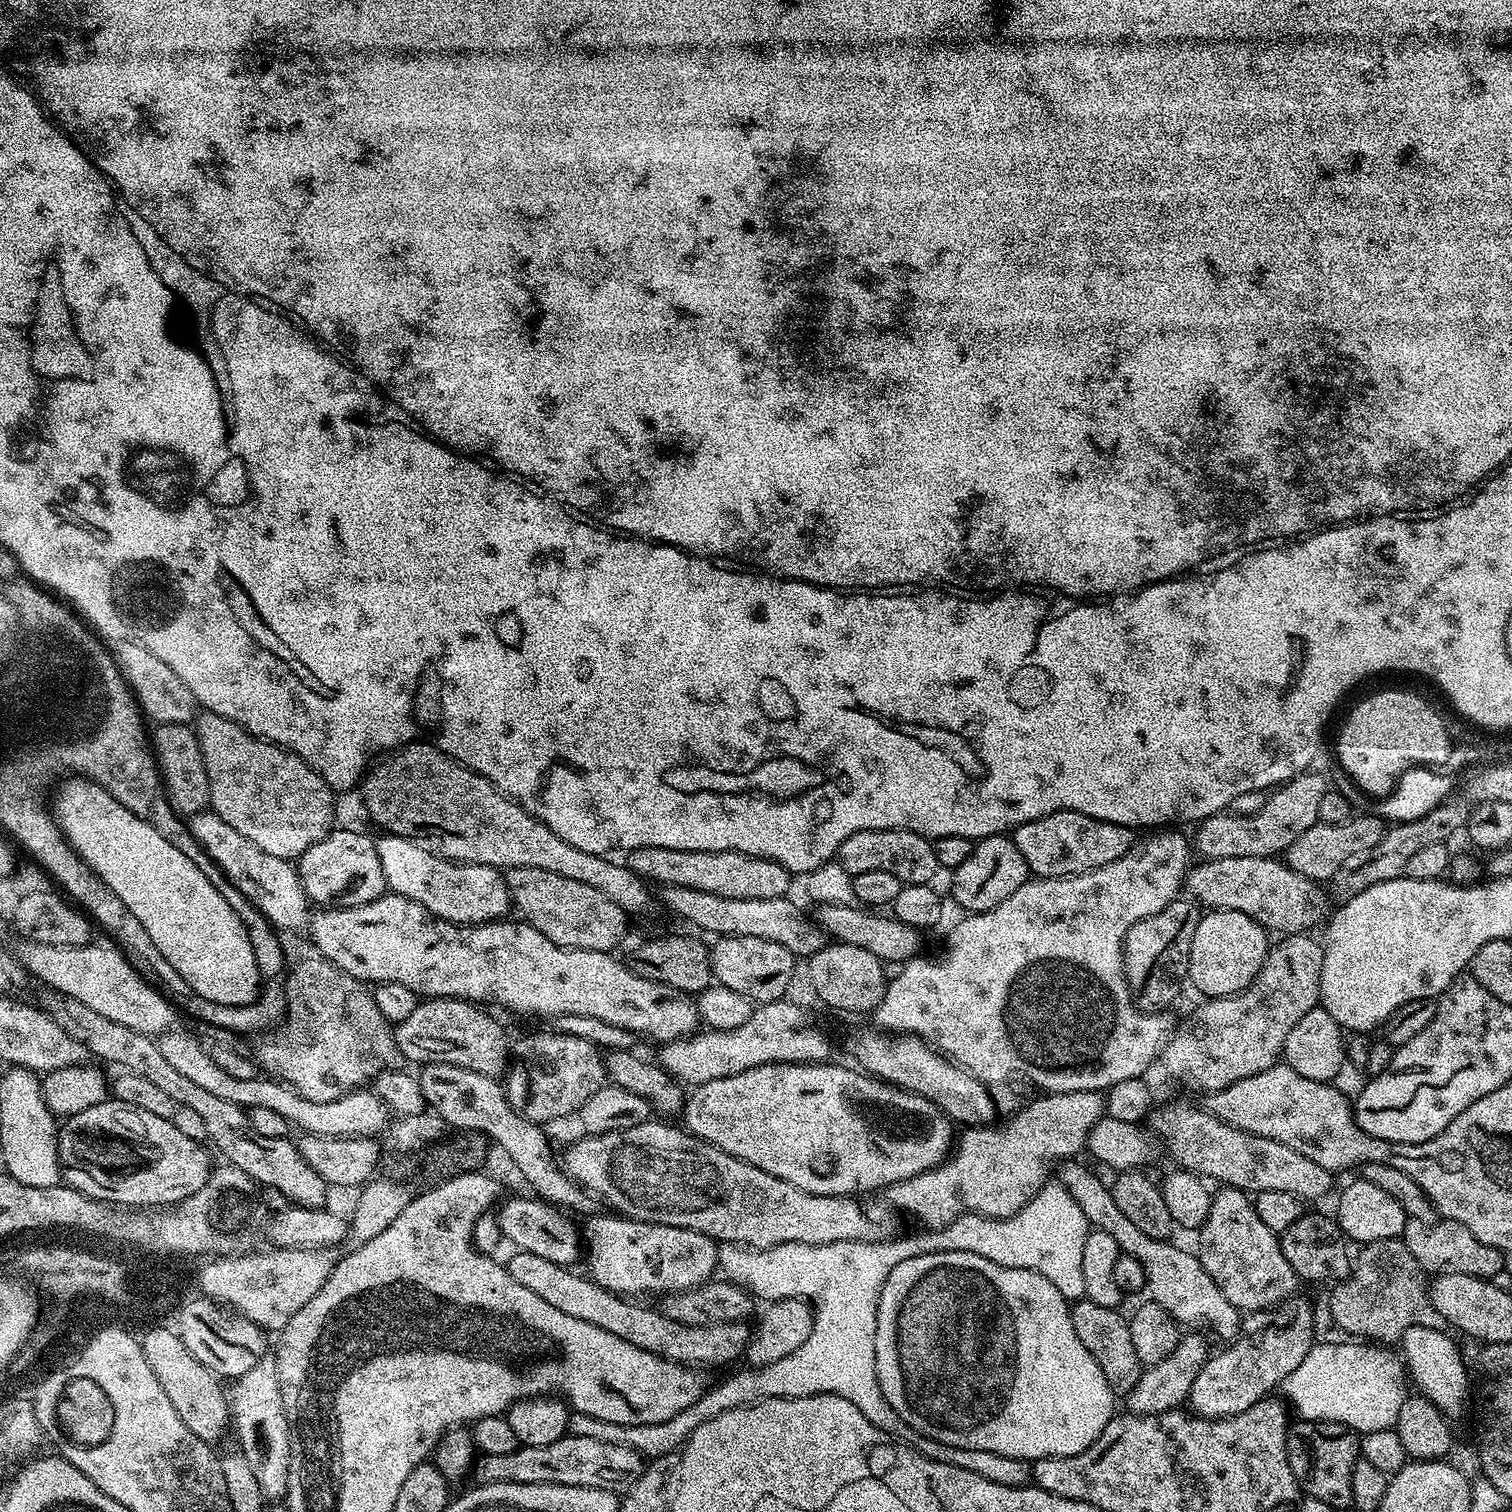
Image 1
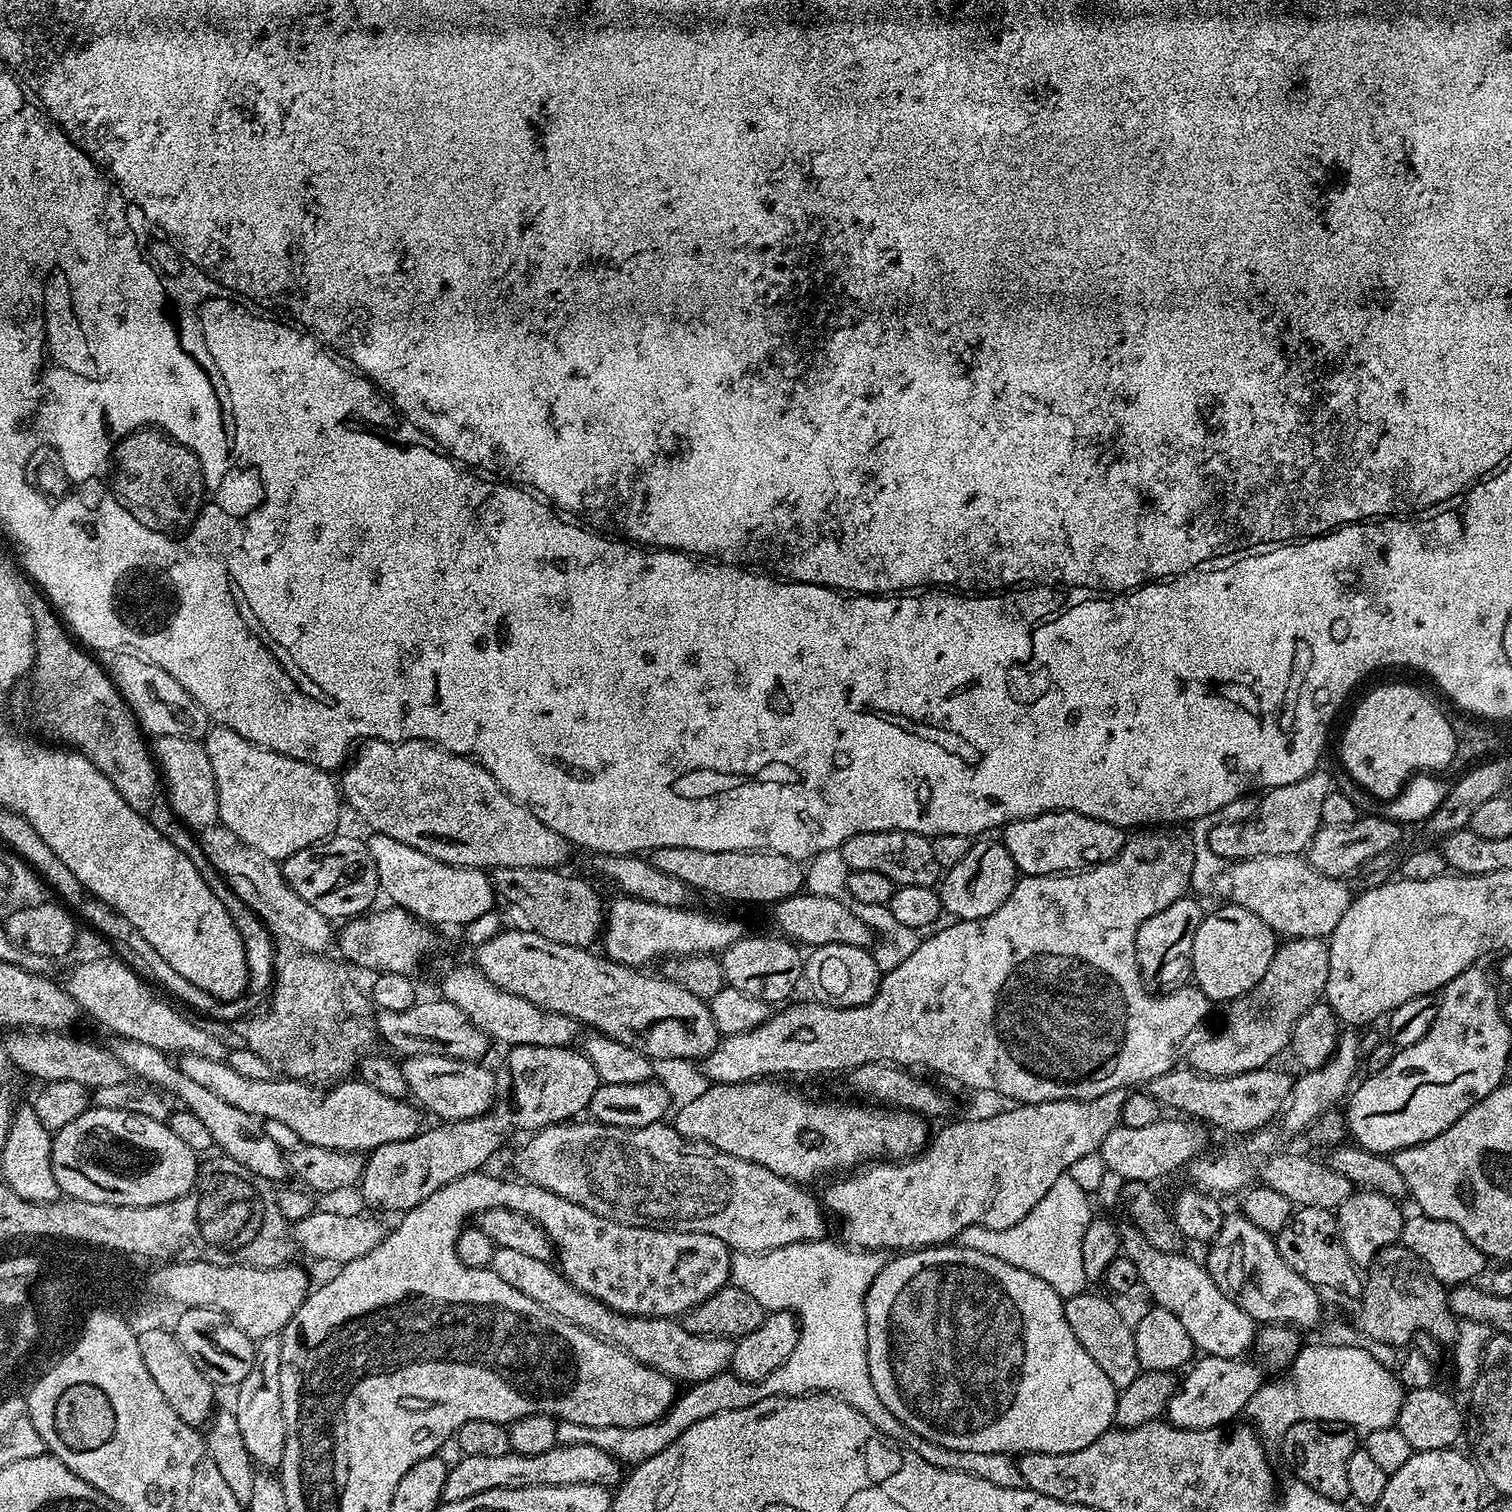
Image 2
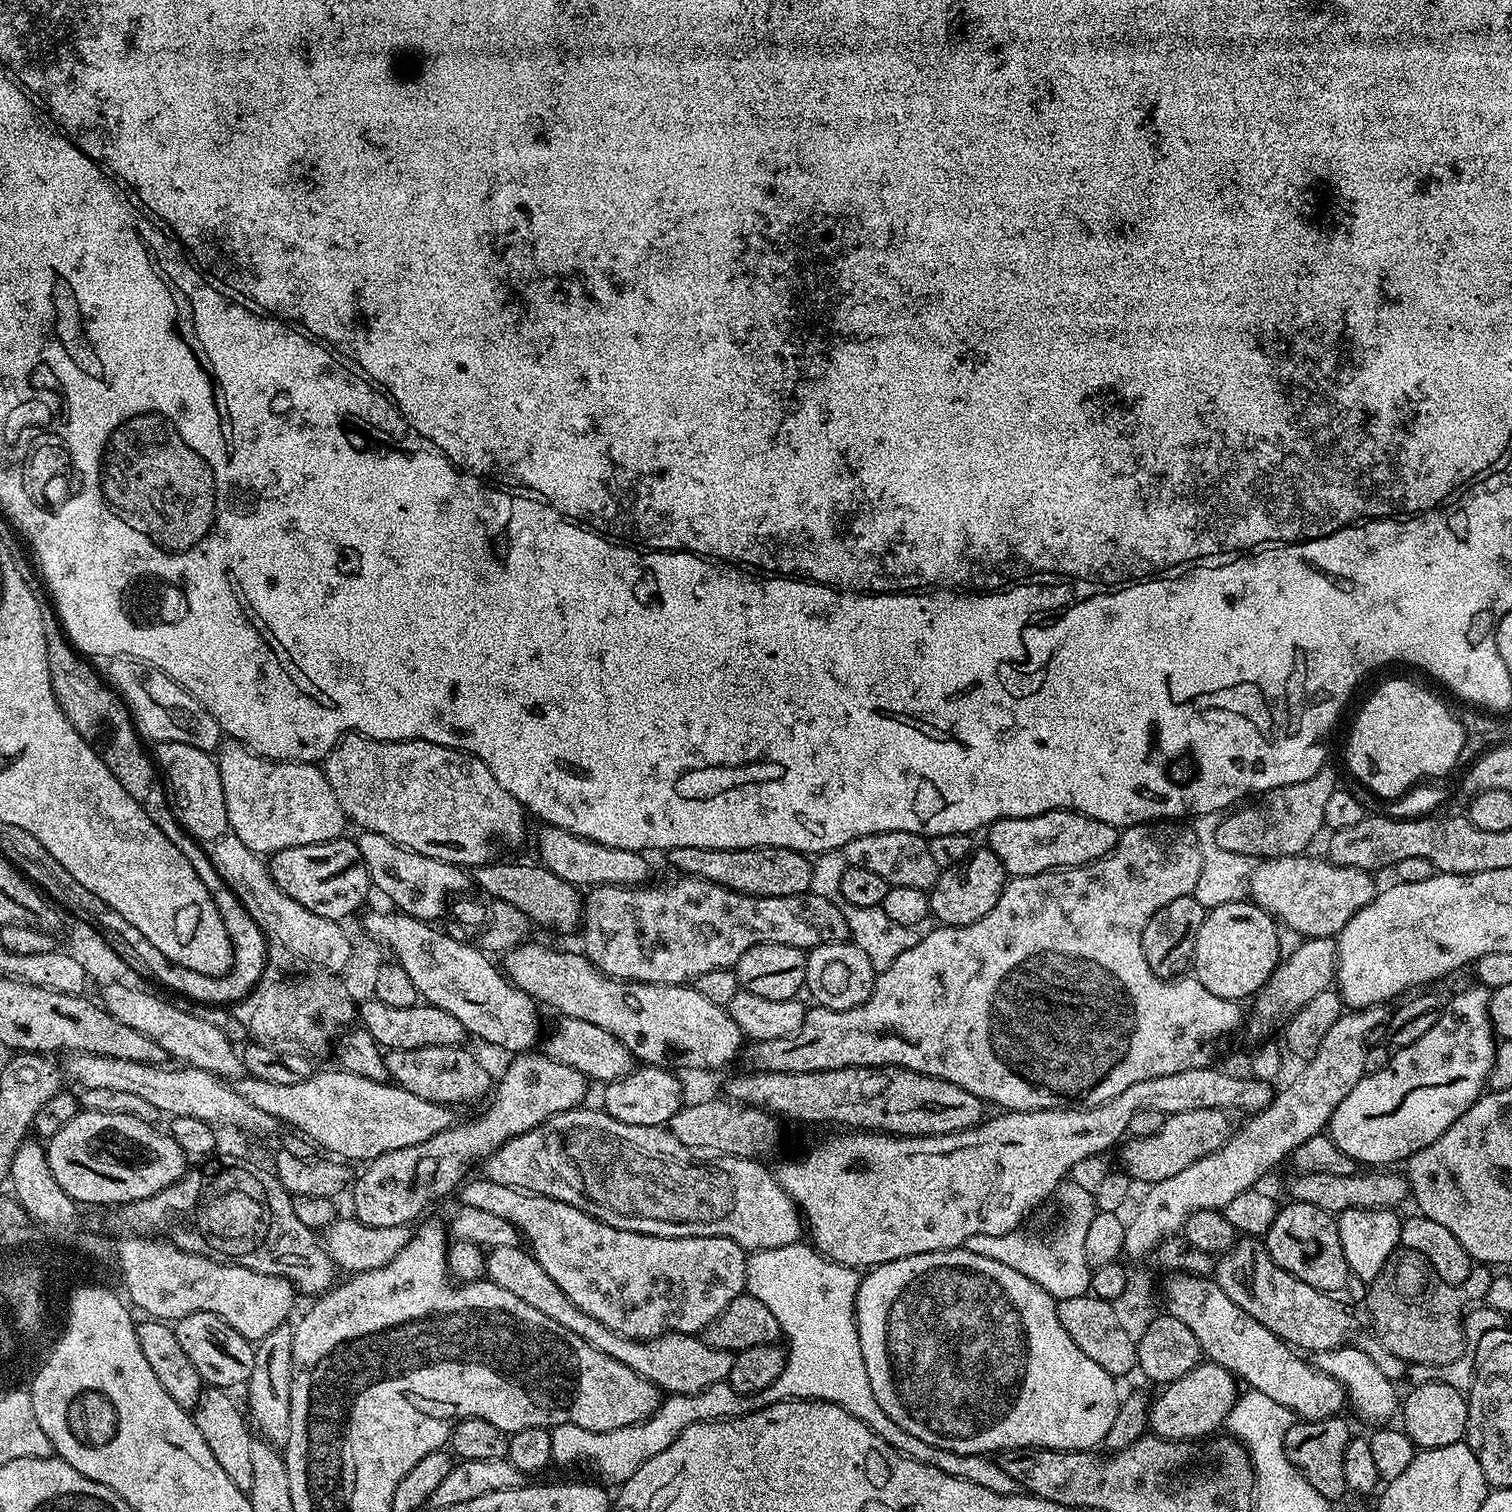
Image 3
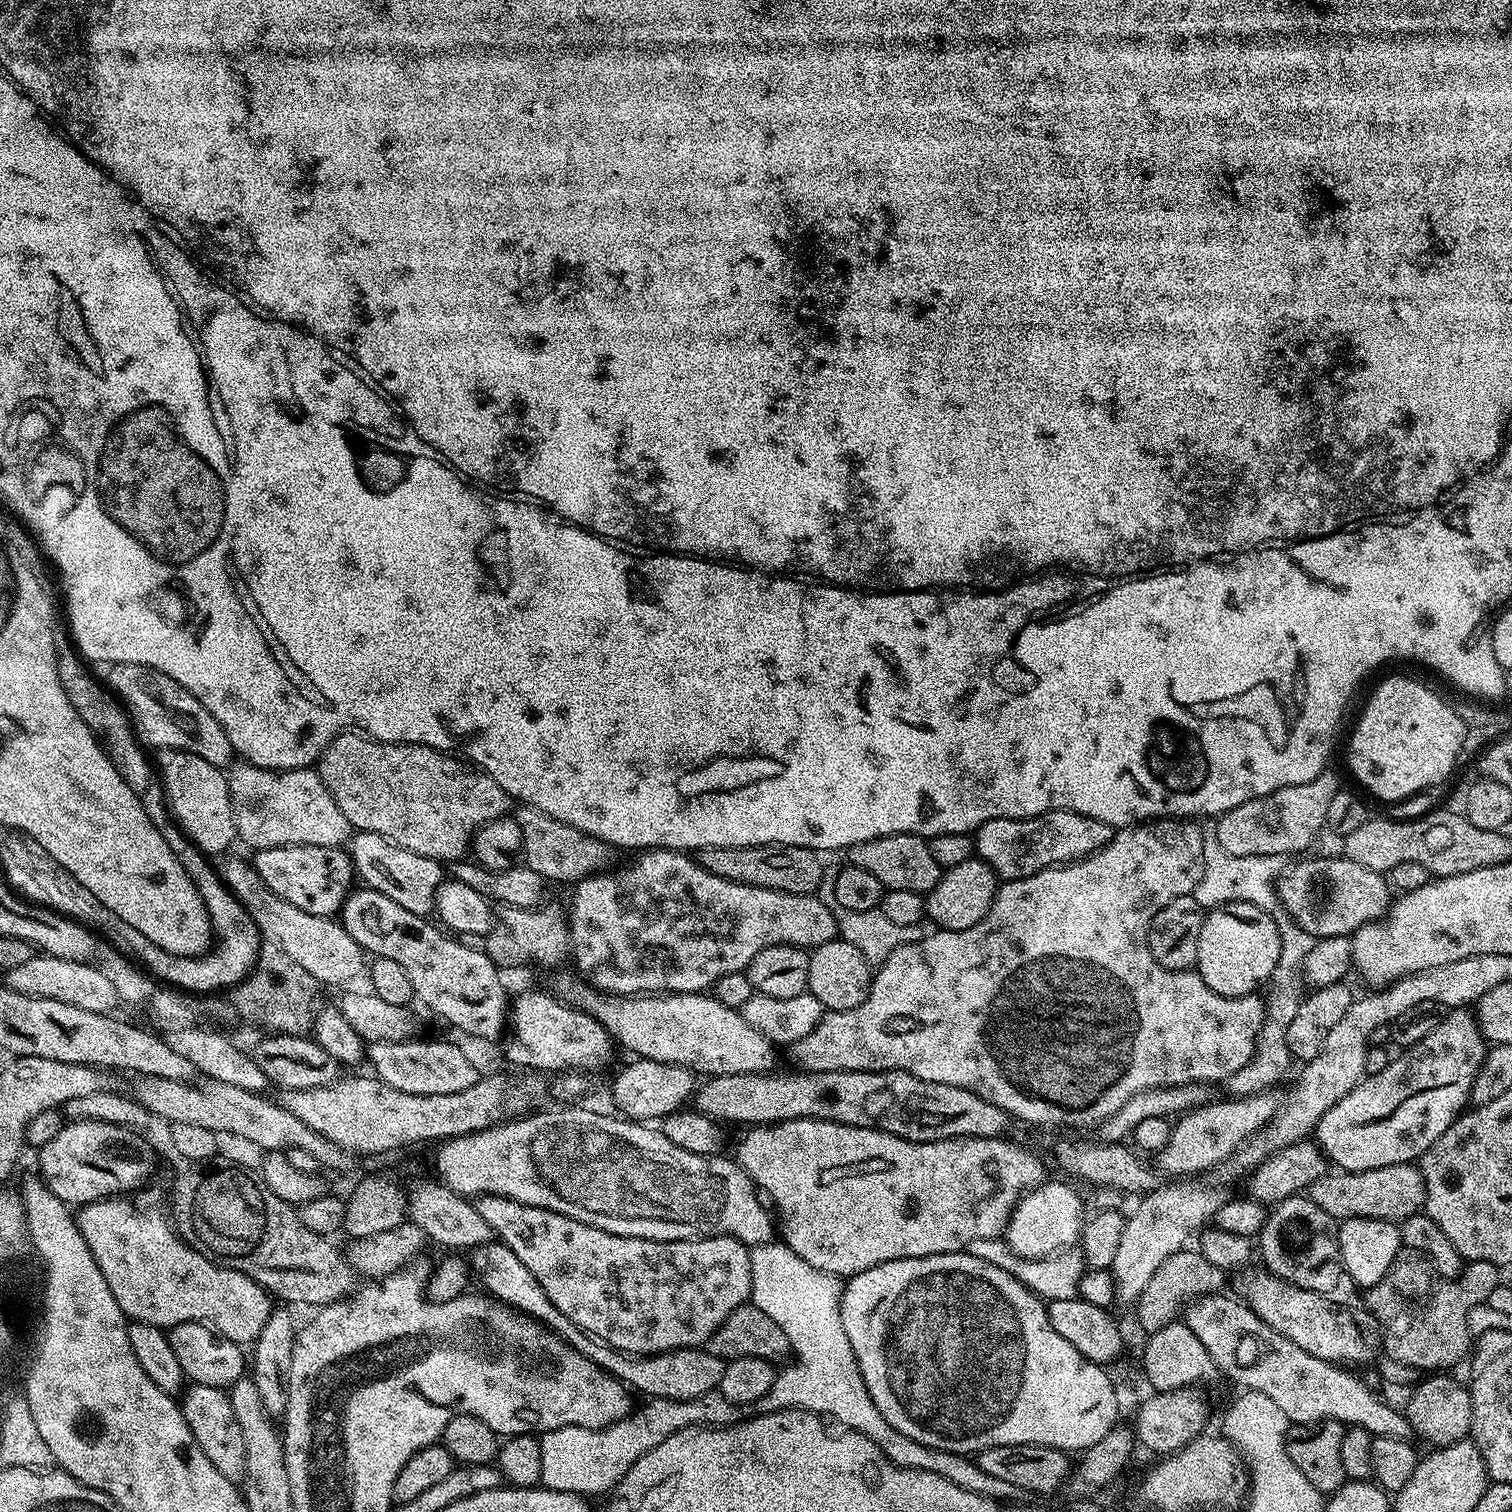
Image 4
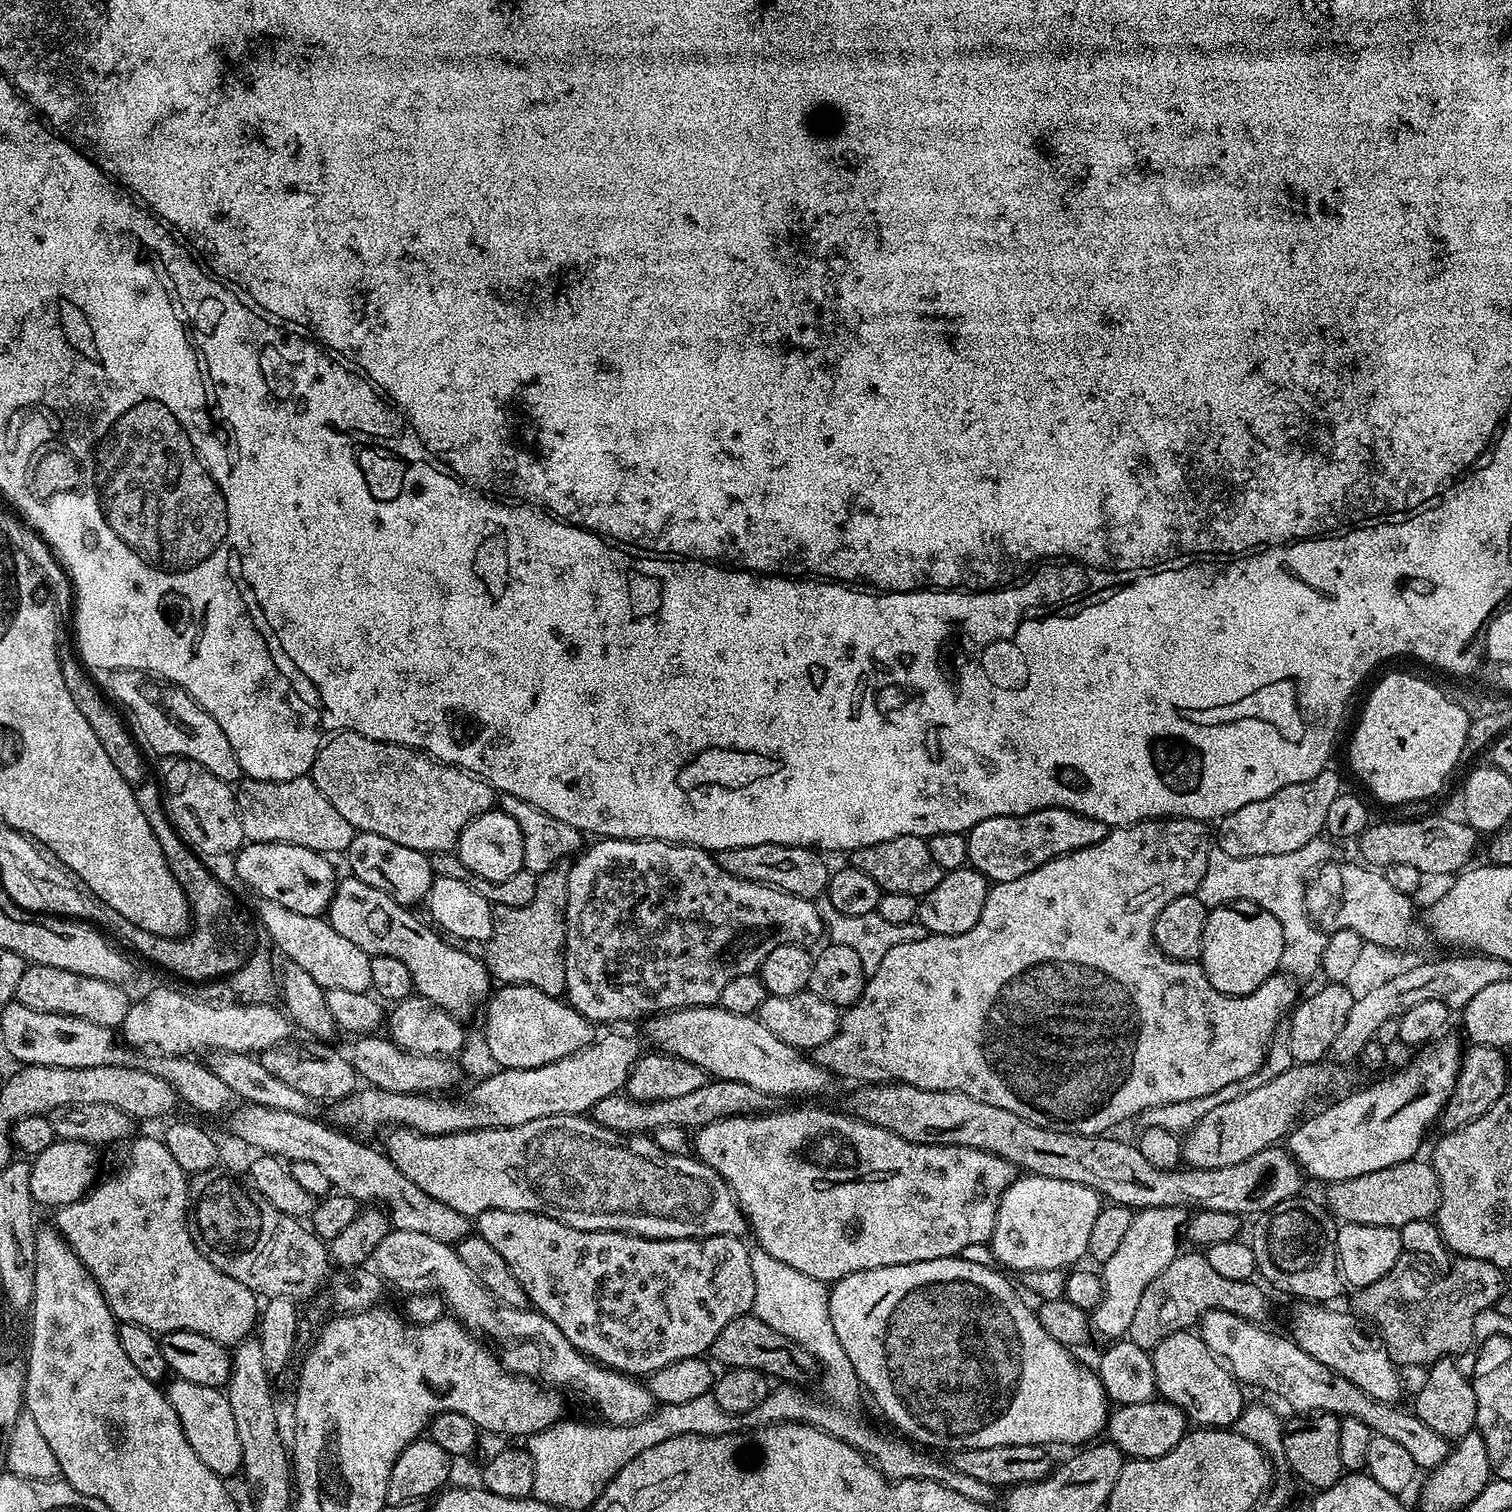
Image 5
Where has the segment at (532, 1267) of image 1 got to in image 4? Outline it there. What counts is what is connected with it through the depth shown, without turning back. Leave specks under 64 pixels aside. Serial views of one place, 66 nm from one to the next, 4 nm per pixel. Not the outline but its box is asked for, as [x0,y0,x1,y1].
[466,1242,725,1400]

